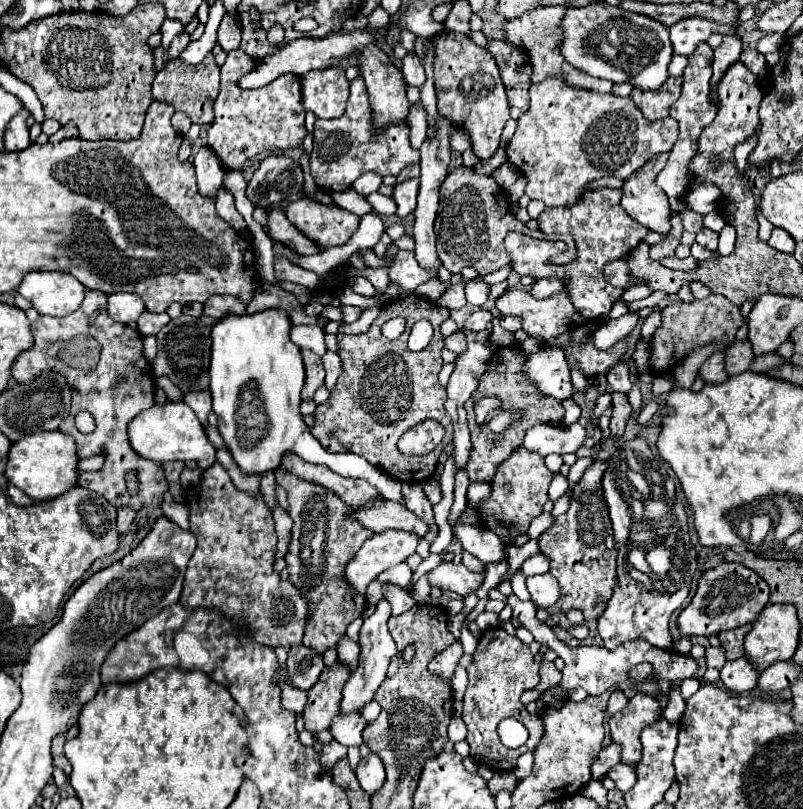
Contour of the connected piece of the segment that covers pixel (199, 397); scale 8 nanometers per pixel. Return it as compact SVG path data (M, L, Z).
M198 391L198 393L182 393L184 395L184 403L192 407L192 411L198 415L198 419L202 423L206 423L208 413L212 411L212 397L210 391Z

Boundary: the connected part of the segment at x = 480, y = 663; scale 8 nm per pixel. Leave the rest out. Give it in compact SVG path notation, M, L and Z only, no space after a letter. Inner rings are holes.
M488 629L480 635L474 661L466 671L468 671L468 687L464 693L462 721L468 727L466 741L470 745L470 757L480 765L492 767L494 771L510 771L516 767L516 759L522 753L532 751L544 735L542 717L538 713L528 713L524 703L520 701L524 691L530 691L540 683L538 663L534 661L534 655L530 653L528 645L522 643L516 635L508 635L502 629ZM504 717L518 719L530 731L528 741L520 749L508 749L500 743L496 725Z

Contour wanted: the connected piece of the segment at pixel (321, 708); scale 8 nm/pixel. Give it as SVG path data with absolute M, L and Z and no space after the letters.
M344 663L334 667L324 667L318 685L308 691L308 703L304 709L306 731L320 733L330 729L330 721L340 713L342 687L350 677L350 669Z

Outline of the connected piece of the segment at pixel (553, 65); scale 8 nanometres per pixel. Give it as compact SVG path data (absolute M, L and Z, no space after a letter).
M550 5L550 7L536 7L534 11L528 11L516 19L504 21L502 31L504 31L504 39L506 43L520 47L526 51L528 61L534 69L534 77L530 77L530 83L538 83L544 81L548 75L552 77L560 77L568 87L576 87L576 89L588 89L588 91L598 91L598 93L608 93L612 89L610 81L604 79L594 79L588 73L582 73L578 69L574 69L570 63L566 63L566 59L562 57L558 45L562 45L562 29L558 29L558 21L562 21L562 13L566 13L568 5Z

